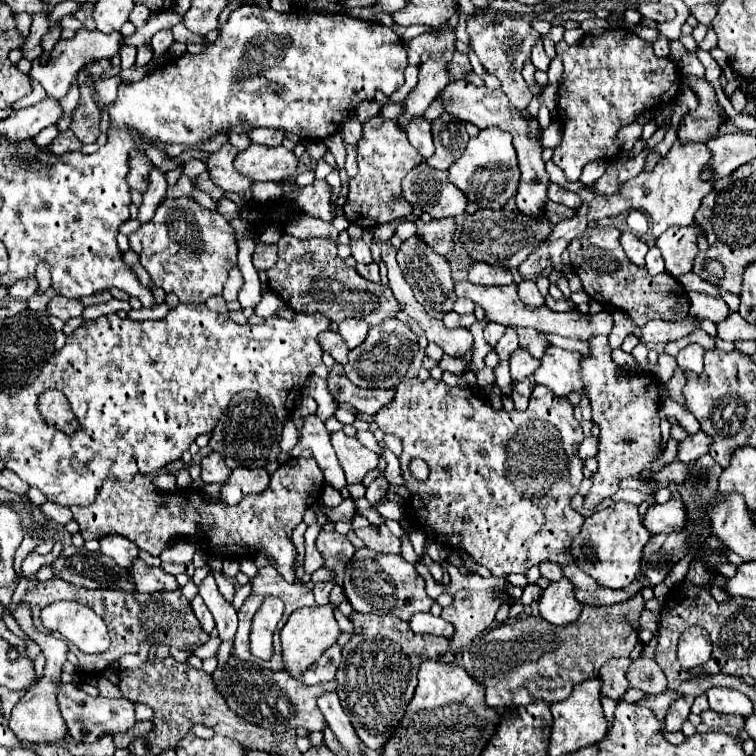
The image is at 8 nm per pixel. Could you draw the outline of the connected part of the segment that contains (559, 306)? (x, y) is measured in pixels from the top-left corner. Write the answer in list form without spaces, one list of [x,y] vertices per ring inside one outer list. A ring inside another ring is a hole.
[[[546,296],[546,306],[554,312],[576,312],[576,308],[572,308],[566,300],[554,300],[552,296]]]

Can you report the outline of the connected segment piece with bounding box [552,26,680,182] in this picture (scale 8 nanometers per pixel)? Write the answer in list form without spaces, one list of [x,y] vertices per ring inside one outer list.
[[[610,28],[602,32],[602,36],[586,36],[582,42],[568,46],[564,40],[556,44],[558,56],[564,62],[564,78],[560,82],[560,120],[566,130],[566,144],[556,146],[554,164],[566,172],[568,182],[578,182],[584,164],[592,160],[610,160],[618,154],[616,148],[616,132],[620,126],[632,124],[638,112],[650,110],[660,104],[660,98],[668,92],[668,100],[672,102],[680,90],[678,70],[672,58],[658,58],[652,50],[652,44],[636,36],[628,28]]]

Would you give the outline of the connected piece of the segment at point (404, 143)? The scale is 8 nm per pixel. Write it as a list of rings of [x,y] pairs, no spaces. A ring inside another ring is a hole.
[[[380,114],[364,124],[364,134],[358,140],[358,174],[350,178],[350,192],[344,204],[346,218],[356,226],[380,226],[394,218],[412,214],[412,204],[402,194],[402,178],[422,164],[424,158],[412,148],[406,132],[396,124],[396,120],[386,120]]]

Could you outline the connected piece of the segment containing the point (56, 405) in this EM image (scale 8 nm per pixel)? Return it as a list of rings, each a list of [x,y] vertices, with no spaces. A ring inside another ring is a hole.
[[[44,390],[38,396],[38,412],[46,424],[62,430],[68,436],[78,430],[78,420],[60,390]]]

